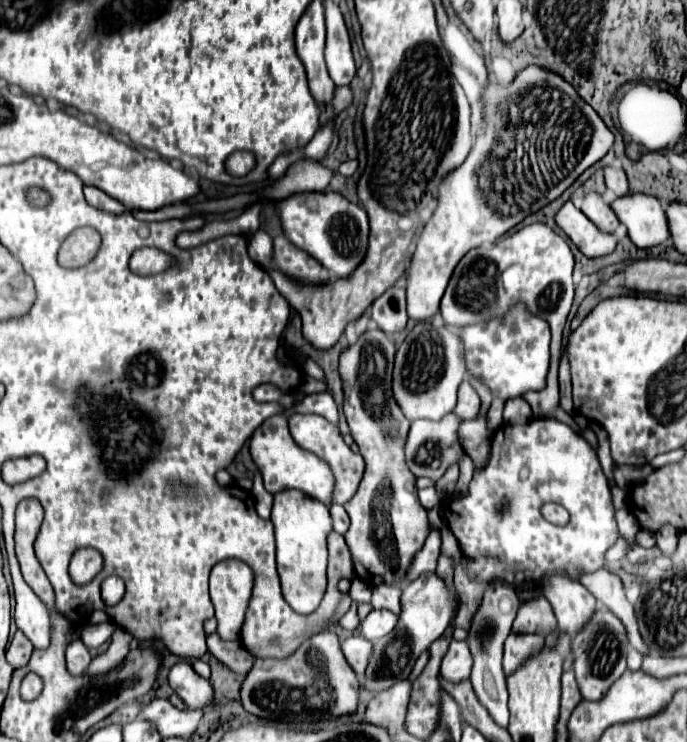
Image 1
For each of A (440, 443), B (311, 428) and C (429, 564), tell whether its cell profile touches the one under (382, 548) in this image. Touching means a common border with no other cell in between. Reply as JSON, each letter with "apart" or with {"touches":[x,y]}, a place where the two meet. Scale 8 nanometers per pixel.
{"A":{"touches":[403,453]},"B":{"touches":[361,477]},"C":{"touches":[414,556]}}

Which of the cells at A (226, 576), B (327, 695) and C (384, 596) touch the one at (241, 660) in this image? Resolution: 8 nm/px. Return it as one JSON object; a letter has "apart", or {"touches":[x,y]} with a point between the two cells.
{"A":{"touches":[226,639]},"B":{"touches":[251,667]},"C":"apart"}

